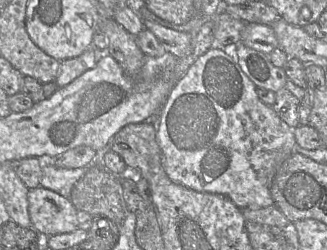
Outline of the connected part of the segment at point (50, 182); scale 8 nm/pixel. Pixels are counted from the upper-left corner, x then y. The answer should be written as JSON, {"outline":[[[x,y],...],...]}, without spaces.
{"outline":[[[44,162],[40,186],[69,198],[74,184],[85,174],[86,168],[64,168]]]}

